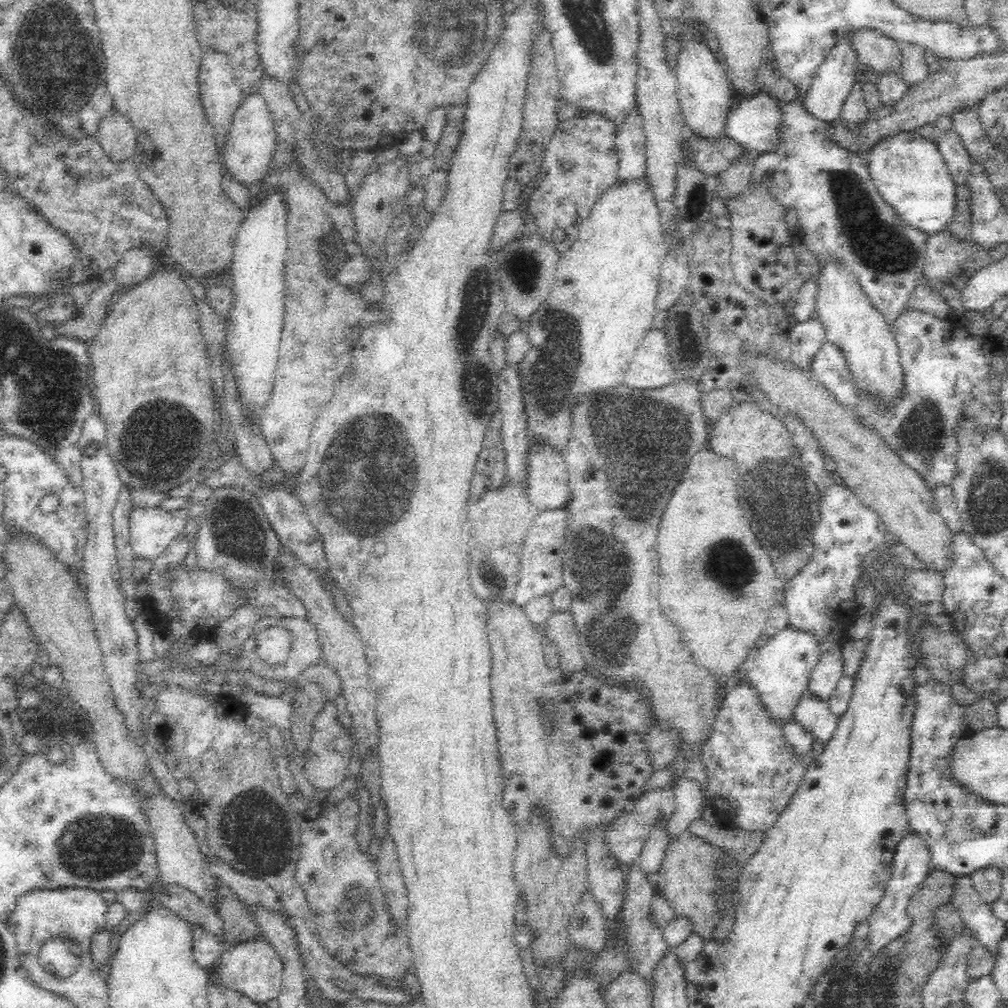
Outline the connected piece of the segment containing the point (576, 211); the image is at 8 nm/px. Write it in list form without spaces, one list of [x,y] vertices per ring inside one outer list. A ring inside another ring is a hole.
[[[579,110],[573,117],[567,115],[562,118],[548,140],[540,168],[536,172],[538,186],[531,194],[529,210],[534,214],[535,224],[547,238],[551,238],[558,228],[566,230],[562,240],[555,242],[555,247],[561,252],[564,252],[576,240],[579,222],[591,211],[602,193],[615,184],[616,170],[619,165],[617,134],[617,128],[610,121],[590,111]]]

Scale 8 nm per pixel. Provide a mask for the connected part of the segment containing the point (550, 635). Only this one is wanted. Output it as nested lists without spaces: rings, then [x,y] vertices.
[[[569,610],[553,611],[545,620],[541,631],[545,639],[551,640],[558,646],[562,660],[559,663],[560,666],[580,668],[580,666],[586,665],[574,632]]]

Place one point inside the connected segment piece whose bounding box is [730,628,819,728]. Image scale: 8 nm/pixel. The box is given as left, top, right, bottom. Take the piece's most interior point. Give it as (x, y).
(777, 673)

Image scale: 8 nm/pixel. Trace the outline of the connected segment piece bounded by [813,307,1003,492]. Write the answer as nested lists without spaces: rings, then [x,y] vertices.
[[[910,308],[892,322],[893,336],[899,347],[900,388],[892,398],[885,398],[879,390],[871,386],[860,385],[855,372],[850,368],[844,352],[829,341],[822,352],[813,360],[813,374],[821,385],[828,389],[836,402],[845,408],[845,412],[856,425],[868,429],[880,436],[885,450],[896,453],[902,463],[916,471],[924,484],[932,491],[950,487],[958,474],[961,448],[968,433],[980,437],[998,436],[999,424],[1003,416],[1001,392],[1003,376],[992,366],[992,355],[1001,350],[998,339],[988,334],[972,334],[968,326],[957,318],[941,319],[930,312]]]

